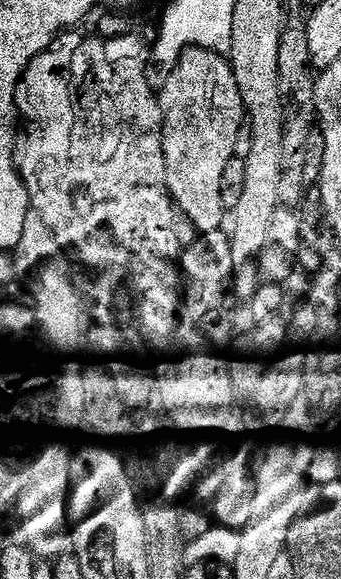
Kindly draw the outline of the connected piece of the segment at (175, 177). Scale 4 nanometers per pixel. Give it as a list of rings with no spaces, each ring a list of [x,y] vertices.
[[[190,47],[182,53],[177,66],[169,70],[159,89],[159,100],[163,159],[174,206],[184,220],[186,217],[197,228],[198,234],[222,228],[227,205],[225,209],[221,184],[229,160],[234,160],[237,136],[247,117],[232,64],[222,54]]]

